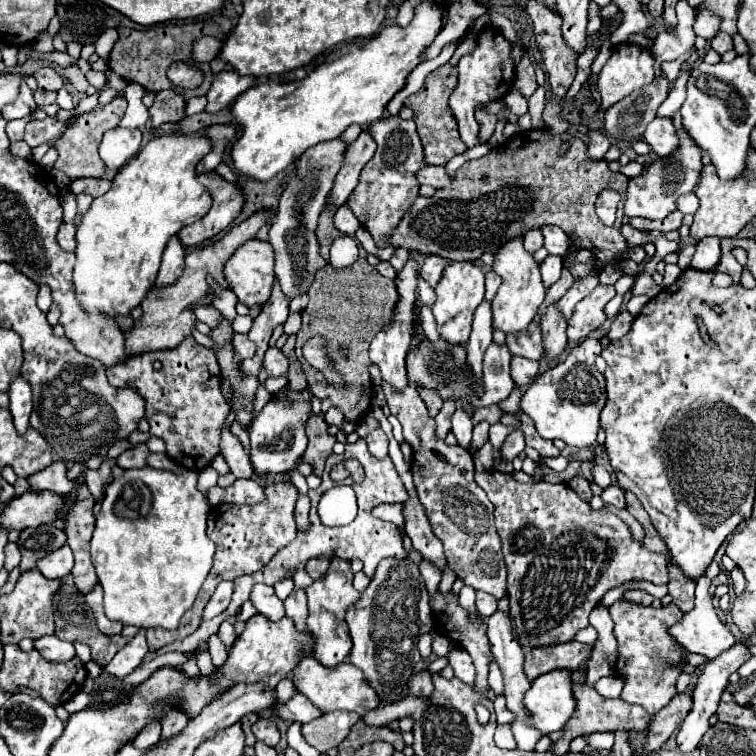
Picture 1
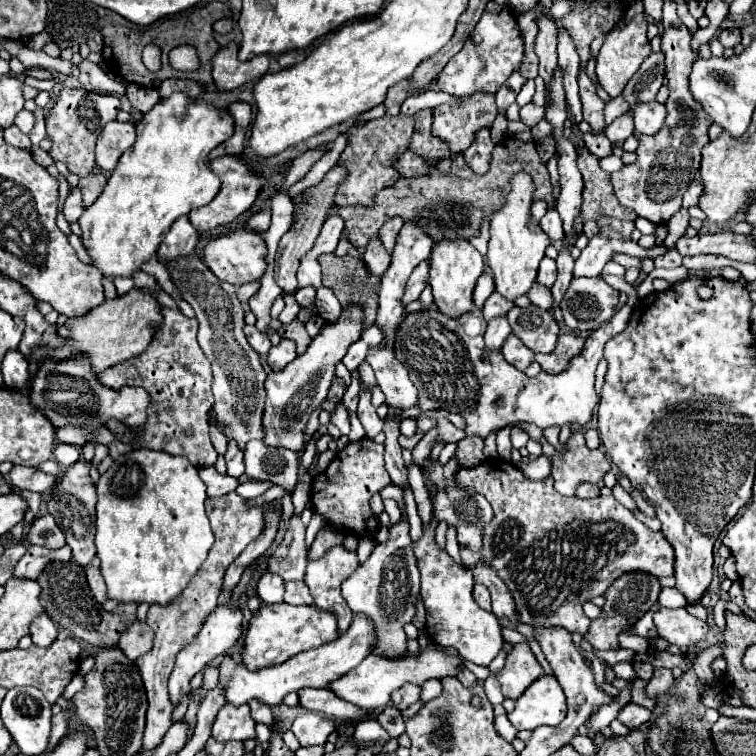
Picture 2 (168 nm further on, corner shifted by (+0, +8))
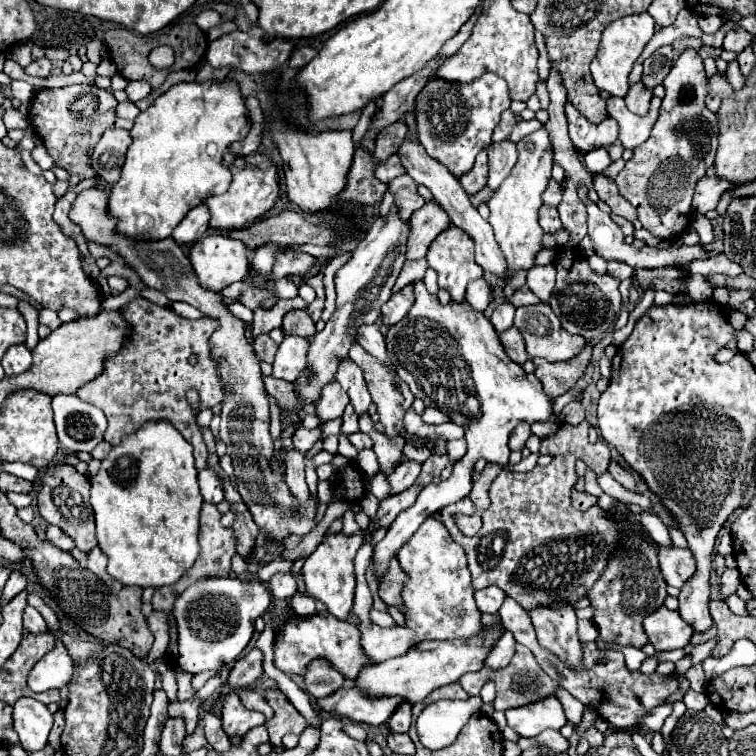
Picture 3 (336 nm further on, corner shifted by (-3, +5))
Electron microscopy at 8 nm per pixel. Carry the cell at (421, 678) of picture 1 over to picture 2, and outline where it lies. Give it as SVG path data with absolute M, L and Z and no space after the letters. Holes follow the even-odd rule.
M402 686L400 690L396 690L392 694L392 704L398 710L406 710L414 702L418 702L418 698L420 698L420 688L418 686Z

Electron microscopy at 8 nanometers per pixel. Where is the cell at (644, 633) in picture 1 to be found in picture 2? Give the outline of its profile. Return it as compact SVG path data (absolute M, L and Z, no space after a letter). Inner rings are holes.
M656 668L654 670L654 678L648 682L646 694L650 698L660 698L660 696L664 696L670 690L672 684L674 684L672 670L668 670L668 668Z

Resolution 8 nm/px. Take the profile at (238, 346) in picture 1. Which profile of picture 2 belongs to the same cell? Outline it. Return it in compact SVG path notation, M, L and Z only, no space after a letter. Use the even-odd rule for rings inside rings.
M244 326L244 334L246 334L250 346L252 346L260 356L268 354L268 350L270 350L270 346L272 346L268 334L262 334L256 326Z

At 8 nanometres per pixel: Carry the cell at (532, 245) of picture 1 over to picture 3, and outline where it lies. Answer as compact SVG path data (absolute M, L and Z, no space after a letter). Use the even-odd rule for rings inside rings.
M549 179L549 185L543 193L543 205L549 205L549 207L557 207L561 201L561 185L555 181L555 179Z

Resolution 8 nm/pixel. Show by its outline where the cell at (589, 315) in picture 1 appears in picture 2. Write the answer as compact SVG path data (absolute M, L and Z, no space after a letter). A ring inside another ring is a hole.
M600 276L596 278L572 278L560 310L566 326L576 332L594 332L608 322L618 306L620 292L608 286Z

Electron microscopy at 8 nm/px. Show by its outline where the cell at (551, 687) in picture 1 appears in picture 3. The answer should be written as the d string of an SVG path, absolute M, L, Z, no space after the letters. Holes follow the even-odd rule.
M545 697L533 705L523 705L521 709L505 711L507 725L515 729L521 737L537 737L545 729L559 731L567 719L557 697Z

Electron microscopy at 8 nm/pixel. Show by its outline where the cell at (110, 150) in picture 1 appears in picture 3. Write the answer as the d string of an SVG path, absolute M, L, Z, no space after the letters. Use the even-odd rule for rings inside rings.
M111 127L103 133L101 141L95 145L95 151L91 155L93 159L93 169L97 175L113 185L119 179L127 147L131 145L131 135L127 129L117 129Z

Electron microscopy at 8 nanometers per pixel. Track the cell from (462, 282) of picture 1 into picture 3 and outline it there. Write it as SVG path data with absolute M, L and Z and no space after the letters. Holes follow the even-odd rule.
M455 225L433 241L427 251L427 263L437 271L439 287L449 291L453 301L463 301L467 285L483 277L483 269L473 257L473 239Z

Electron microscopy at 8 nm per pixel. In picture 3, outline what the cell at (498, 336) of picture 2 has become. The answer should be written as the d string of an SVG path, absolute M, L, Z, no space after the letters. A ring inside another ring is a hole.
M511 303L499 305L491 315L491 323L493 323L495 331L503 333L505 329L509 329L513 325L513 315L515 315L515 307Z

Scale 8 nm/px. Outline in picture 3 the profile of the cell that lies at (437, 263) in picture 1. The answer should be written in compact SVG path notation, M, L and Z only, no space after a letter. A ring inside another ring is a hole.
M413 283L405 285L399 293L391 295L391 299L381 307L383 323L395 325L397 321L401 321L405 317L405 313L409 313L411 307L413 307Z

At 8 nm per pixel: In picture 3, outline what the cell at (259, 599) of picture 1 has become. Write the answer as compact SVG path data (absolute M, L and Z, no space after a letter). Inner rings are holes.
M277 573L269 581L269 591L273 599L289 599L297 591L297 583L291 573Z

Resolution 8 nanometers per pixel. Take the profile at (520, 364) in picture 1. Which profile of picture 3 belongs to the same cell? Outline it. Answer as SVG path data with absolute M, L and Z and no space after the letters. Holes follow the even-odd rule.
M511 327L507 331L503 331L499 335L503 347L505 347L505 353L509 355L509 359L513 359L515 363L523 365L525 361L529 361L529 355L527 355L527 349L525 349L525 341L521 337L521 333L517 331L517 327Z

